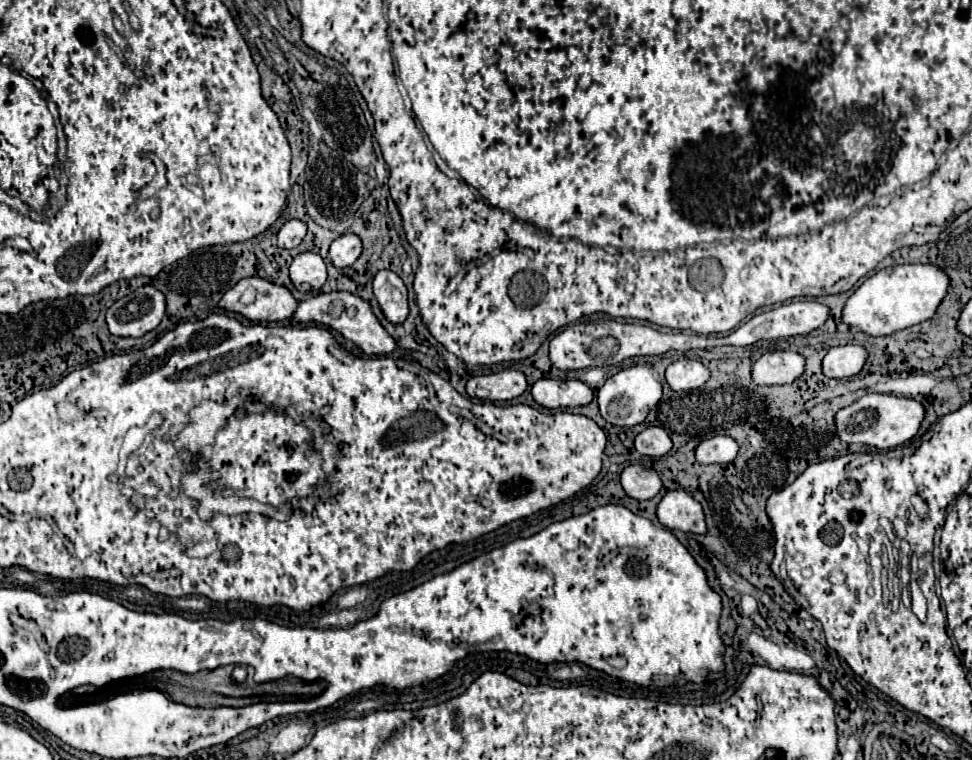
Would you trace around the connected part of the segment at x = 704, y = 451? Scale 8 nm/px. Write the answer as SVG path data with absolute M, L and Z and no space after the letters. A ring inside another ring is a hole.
M714 436L702 440L696 448L696 460L700 464L728 464L738 454L738 442L730 436Z

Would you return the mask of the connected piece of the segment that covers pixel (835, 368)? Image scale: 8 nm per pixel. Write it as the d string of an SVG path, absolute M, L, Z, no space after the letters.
M846 344L846 346L830 348L822 358L822 374L828 378L856 376L862 370L866 358L868 358L868 352L862 346Z

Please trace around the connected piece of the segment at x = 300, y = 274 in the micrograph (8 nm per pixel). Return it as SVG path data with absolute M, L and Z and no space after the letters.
M298 254L290 264L290 280L300 292L320 292L326 282L326 264L318 254Z

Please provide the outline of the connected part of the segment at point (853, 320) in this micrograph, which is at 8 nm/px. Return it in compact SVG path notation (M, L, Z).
M932 264L890 266L866 278L854 290L842 308L840 320L852 330L864 332L868 336L888 336L932 318L940 300L946 296L946 290L948 276L944 276L940 268L932 268Z

